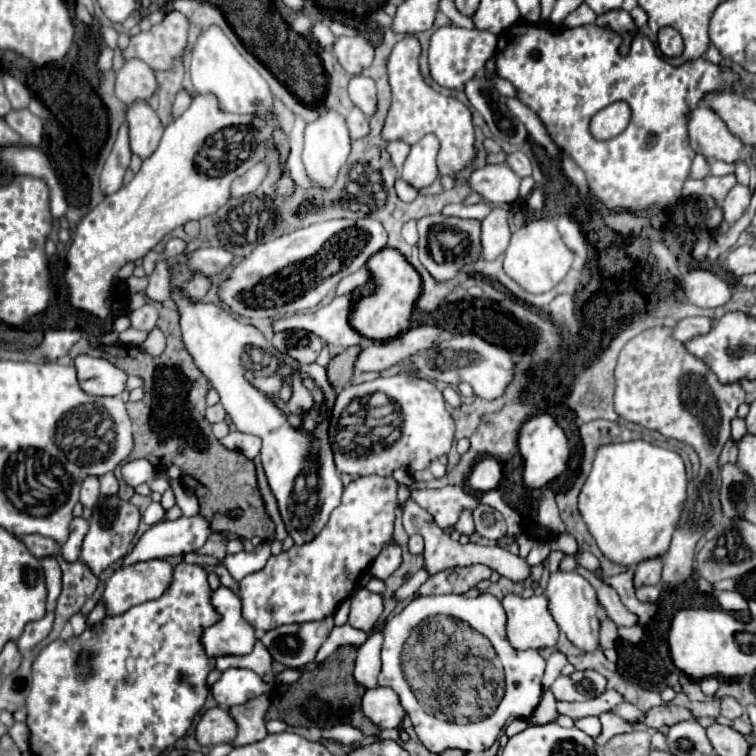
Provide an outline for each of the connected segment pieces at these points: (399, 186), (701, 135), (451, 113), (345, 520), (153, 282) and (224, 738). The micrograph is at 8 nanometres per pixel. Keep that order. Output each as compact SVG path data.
M396 179L396 195L398 195L398 199L402 199L402 201L414 201L416 199L416 195L418 195L418 191L416 189L412 189L410 185L406 185L402 179Z
M702 101L688 119L690 145L696 153L704 155L706 161L724 161L738 163L746 145L726 129L726 123Z
M408 35L394 45L388 57L386 69L388 69L388 83L392 89L392 103L390 103L390 109L382 127L382 139L388 143L404 141L408 145L416 145L426 133L434 133L440 141L440 151L438 151L440 175L456 177L462 169L472 165L478 153L472 115L468 107L462 105L456 97L434 91L422 79L420 67L418 67L420 53L422 53L420 41L414 35Z
M368 475L368 477L354 479L344 489L342 503L332 511L330 521L326 523L322 533L314 541L310 541L310 545L300 545L300 547L294 545L290 551L272 555L264 569L246 575L240 581L240 599L242 599L242 615L250 621L250 625L260 631L270 631L278 625L310 623L310 621L322 621L326 617L332 617L340 607L340 603L354 593L362 573L372 565L378 553L386 545L390 545L394 537L394 519L396 519L394 513L398 509L396 489L398 483L392 477Z
M166 261L156 263L156 269L150 275L150 283L148 283L144 293L148 299L158 301L158 303L164 303L170 297L170 273L168 273Z
M212 707L202 715L196 727L196 741L208 747L218 743L230 743L236 737L236 729L236 721L226 709Z

